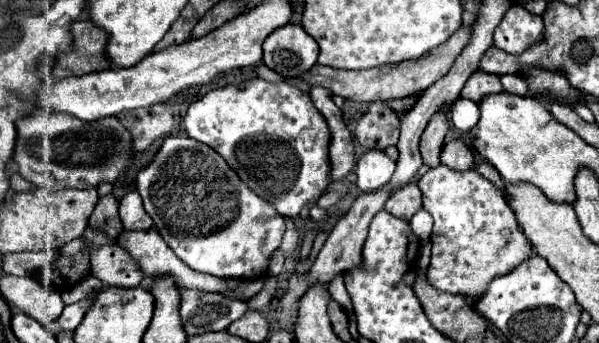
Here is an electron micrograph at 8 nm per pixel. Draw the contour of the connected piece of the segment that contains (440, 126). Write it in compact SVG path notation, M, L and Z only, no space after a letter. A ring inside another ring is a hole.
M444 113L432 117L432 121L428 123L422 141L420 141L420 153L422 153L422 161L428 167L438 167L440 165L440 151L444 145L444 135L448 131L448 123Z

